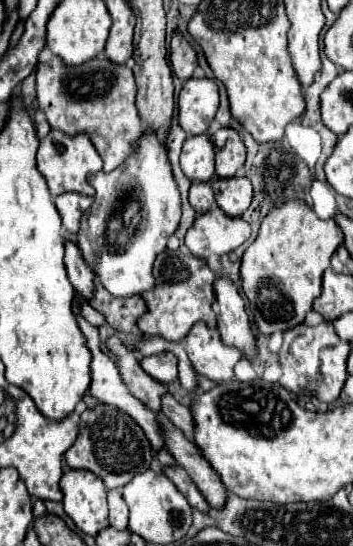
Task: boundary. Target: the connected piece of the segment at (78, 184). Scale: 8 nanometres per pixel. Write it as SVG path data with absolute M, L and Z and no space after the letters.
M50 129L50 133L40 139L36 159L38 159L38 171L46 179L46 185L48 185L48 191L52 197L58 197L66 191L94 195L94 187L88 183L88 175L98 173L102 169L102 159L98 157L98 151L94 149L94 145L86 133L68 135L64 131Z

